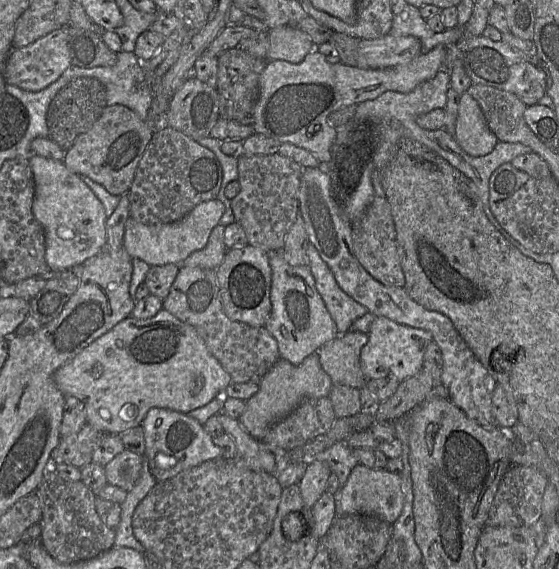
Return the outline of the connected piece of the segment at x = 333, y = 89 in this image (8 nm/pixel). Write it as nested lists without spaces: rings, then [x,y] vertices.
[[[439,45],[429,52],[421,53],[407,64],[384,69],[360,69],[343,63],[330,64],[315,49],[302,62],[293,64],[286,61],[268,61],[259,77],[260,94],[252,113],[252,126],[256,134],[273,138],[281,143],[290,143],[312,153],[322,165],[332,161],[333,144],[338,128],[328,121],[329,115],[343,107],[357,105],[361,102],[374,100],[387,91],[408,94],[423,82],[433,79],[442,69],[447,47]]]

